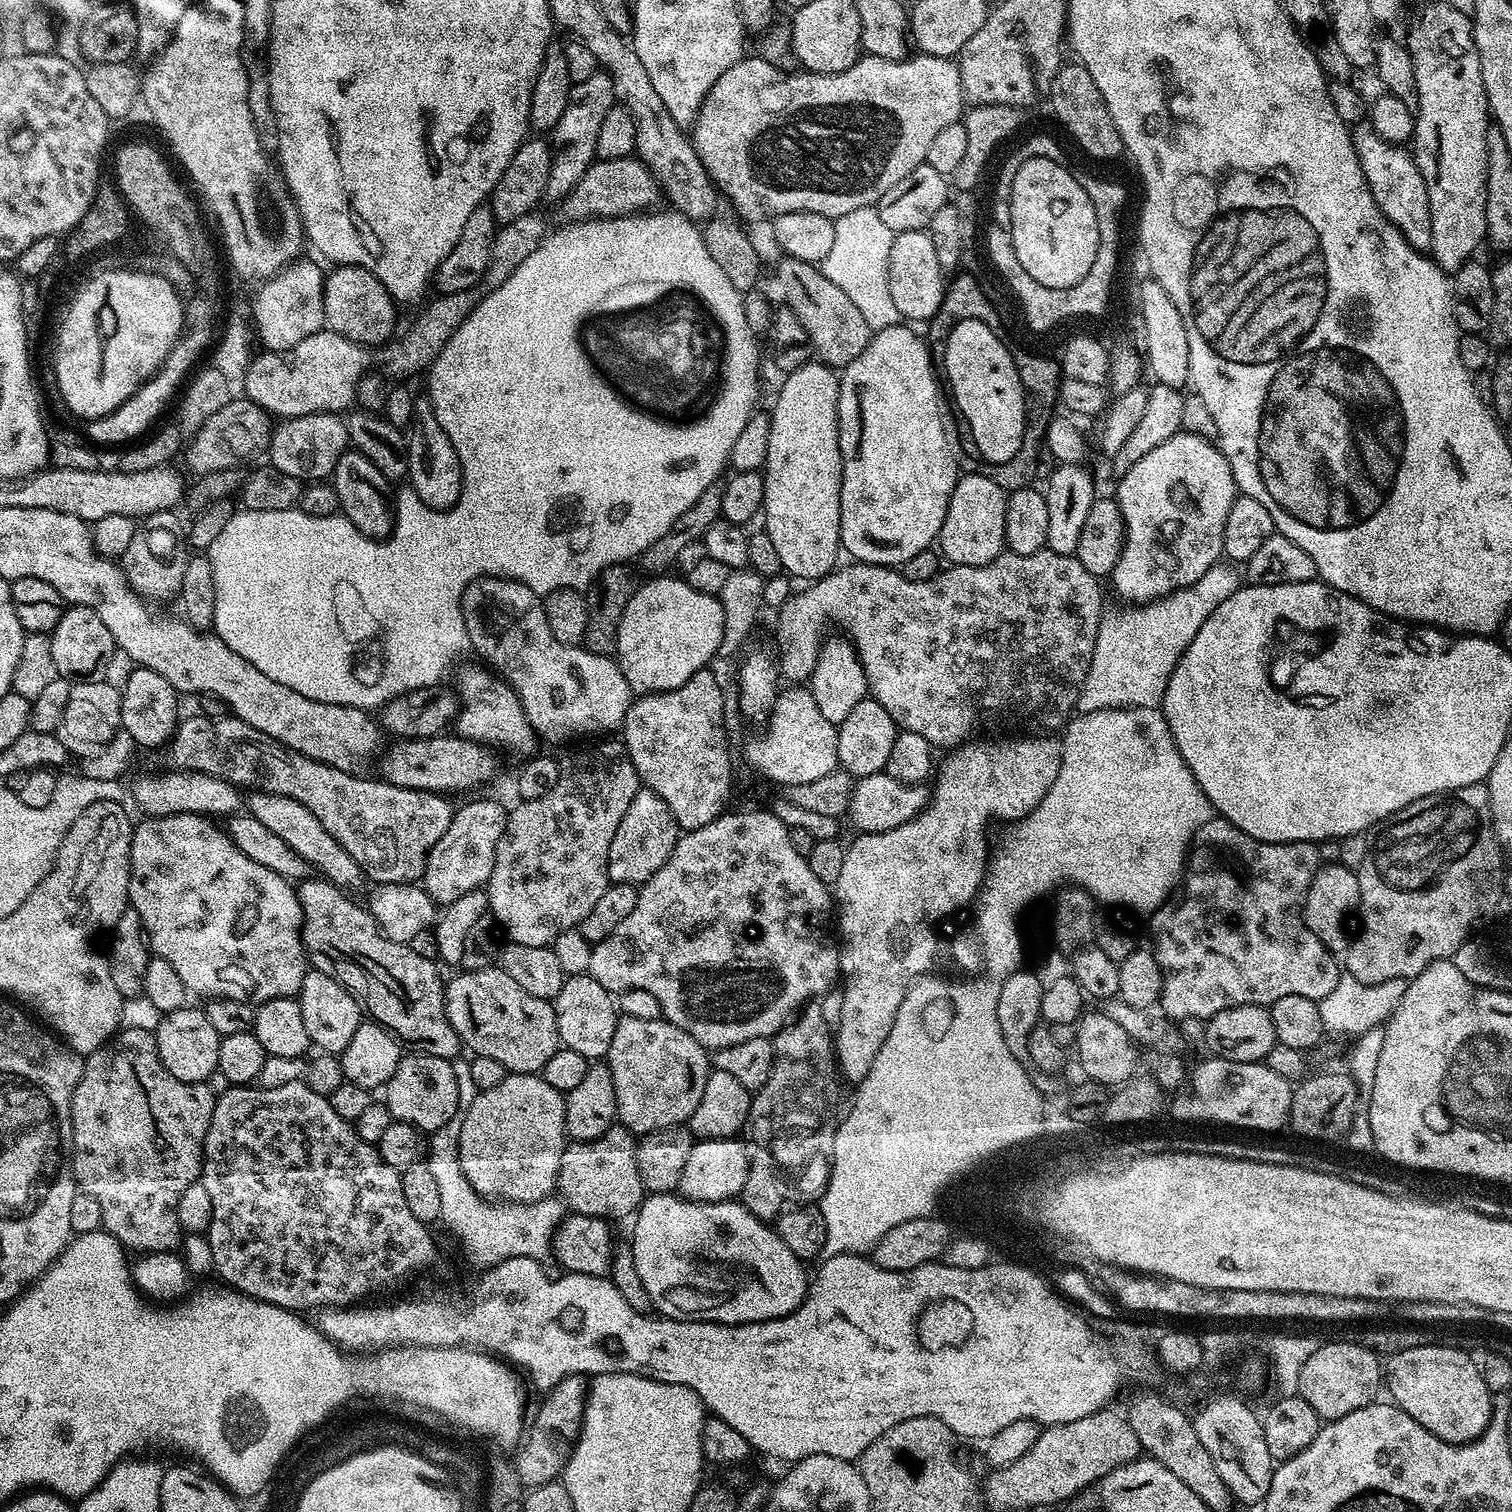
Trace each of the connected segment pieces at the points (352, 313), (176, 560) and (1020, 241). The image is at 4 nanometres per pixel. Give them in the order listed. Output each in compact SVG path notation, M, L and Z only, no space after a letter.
M342 264L324 277L324 322L329 332L337 332L350 342L365 346L380 346L393 339L396 328L397 301L370 274L370 270L353 264Z
M169 510L143 517L139 521L134 538L130 538L130 546L126 546L124 551L122 567L128 587L145 601L175 601L180 595L182 574L186 574L190 548L186 543L185 525L180 525L176 514L175 511Z
M1031 157L1018 167L1012 188L1010 222L1014 254L1030 278L1042 286L1059 290L1078 285L1089 273L1094 258L1100 254L1100 231L1091 191L1085 185L1084 188L1080 185L1079 178L1068 166L1051 161L1050 158Z

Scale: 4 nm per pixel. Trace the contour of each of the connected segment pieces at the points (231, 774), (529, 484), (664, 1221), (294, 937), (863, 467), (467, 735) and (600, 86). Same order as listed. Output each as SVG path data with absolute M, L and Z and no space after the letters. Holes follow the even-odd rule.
M223 714L215 720L212 716L192 716L189 720L181 719L176 725L174 739L171 741L170 748L184 755L183 767L190 772L201 772L202 774L210 774L217 776L223 780L229 780L230 783L241 786L243 789L255 790L258 792L269 792L275 796L285 796L286 798L294 798L294 802L302 802L302 806L306 806L306 810L310 810L314 814L314 818L318 818L318 822L322 822L322 826L326 826L326 830L334 837L337 842L346 850L346 854L350 854L350 858L354 858L354 862L359 864L361 869L376 884L415 884L424 875L424 867L428 861L430 850L438 842L438 838L442 838L442 834L446 834L446 830L452 821L453 805L448 805L443 795L438 792L423 792L417 788L403 788L402 786L394 786L385 782L383 779L363 780L360 776L352 776L351 771L343 768L331 768L328 764L323 764L317 760L311 760L309 756L303 756L300 752L296 752L292 748L287 748L285 744L279 744L274 738L270 738L266 734L262 734L262 730L254 730L254 726L250 726L246 722L242 722L238 717L231 714Z
M563 226L557 227L556 232L549 231L544 239L541 240L539 246L530 254L530 258L526 258L526 262L522 262L522 266L518 266L518 270L514 270L514 274L510 274L510 278L506 278L506 282L502 282L502 286L498 286L498 290L488 293L482 303L469 314L466 322L462 322L462 326L458 326L458 330L454 330L450 342L446 342L446 346L438 354L438 358L432 363L432 367L426 373L426 379L428 379L427 399L432 401L434 415L438 418L438 422L442 422L442 430L446 430L446 434L458 454L460 464L464 468L462 494L455 506L447 510L429 511L427 513L428 517L424 520L424 528L412 528L414 493L411 487L404 486L404 489L400 492L400 497L397 495L394 500L392 534L383 542L374 542L370 537L362 536L349 520L345 520L339 515L314 518L301 512L299 507L294 507L290 510L266 510L265 512L262 510L237 511L226 522L222 534L218 534L218 538L214 538L214 542L206 550L208 561L214 570L214 594L216 595L215 635L219 636L222 642L226 642L226 646L230 646L230 650L234 650L234 654L246 658L246 662L250 662L250 666L255 666L258 670L262 670L262 674L266 674L266 678L274 678L274 682L282 682L282 686L290 686L290 690L298 690L298 694L306 694L306 698L310 698L314 702L345 704L351 708L362 708L365 710L373 710L372 708L374 708L376 710L389 700L395 698L395 696L407 694L418 688L439 685L444 680L442 679L444 671L447 670L452 659L463 648L466 648L464 619L460 609L460 595L466 590L466 586L471 580L476 580L483 575L503 576L506 580L517 580L520 584L524 584L530 590L534 590L537 596L541 598L549 596L554 590L559 588L584 590L595 580L596 575L603 568L609 568L615 564L624 564L629 562L628 560L635 561L640 553L645 552L654 542L658 542L658 538L662 538L662 534L670 532L674 522L678 522L678 518L682 514L686 514L686 510L690 510L690 506L694 506L694 502L698 502L698 498L702 498L702 494L711 484L717 483L719 476L716 475L723 470L724 464L726 468L726 465L729 463L732 447L736 439L738 439L738 433L746 427L746 422L752 417L753 412L757 411L756 395L760 392L760 352L756 349L756 344L758 344L757 337L752 335L750 326L746 326L744 300L736 300L736 304L720 304L720 296L712 296L712 292L708 292L708 300L712 300L712 308L716 308L716 316L720 316L720 320L724 320L724 328L728 328L728 348L724 348L724 340L720 340L720 332L716 332L716 324L712 324L712 320L708 320L708 316L704 316L704 312L700 312L700 308L696 308L696 304L692 304L692 300L688 300L688 296L668 296L668 300L660 300L660 304L652 304L652 308L648 308L648 312L638 312L638 316L632 318L632 320L614 320L614 324L610 324L610 326L606 326L606 324L602 326L602 320L589 320L589 324L586 325L588 333L584 336L584 339L581 341L578 338L573 338L572 324L576 324L576 320L580 320L580 316L584 316L584 312L592 312L592 308L600 308L600 304L606 299L606 294L611 294L612 288L620 288L620 280L628 280L628 272L632 272L632 268L628 268L628 264L616 264L616 268L612 268L612 272L608 272L608 268L604 268L604 264L600 264L600 244L572 244L572 232L567 232ZM584 348L589 349L587 354L584 353ZM636 356L640 356L640 360L644 360L644 356L648 356L648 364L632 364L632 360L636 360ZM600 372L604 372L607 378L614 383L614 389L600 377Z
M652 1194L636 1209L632 1222L630 1247L634 1254L634 1266L638 1266L642 1273L642 1286L646 1286L646 1290L657 1297L672 1296L672 1308L676 1311L673 1313L677 1317L710 1320L714 1324L753 1324L763 1320L777 1320L796 1311L797 1306L808 1294L810 1280L809 1277L804 1277L805 1265L792 1253L790 1246L786 1246L786 1242L782 1242L782 1238L776 1233L775 1227L758 1219L739 1199L733 1198L710 1202L709 1204L698 1204L691 1200L677 1198L672 1194Z
M183 812L173 816L150 816L141 821L141 824L139 821L132 829L128 903L134 910L138 910L138 918L144 927L144 934L151 951L157 956L166 958L166 962L170 962L170 966L174 966L174 971L182 977L182 982L188 987L189 993L196 995L197 992L198 995L204 996L203 998L245 1000L250 1005L259 1006L274 998L295 997L302 986L302 978L310 970L310 964L304 957L306 945L302 935L302 925L305 915L300 900L296 897L296 888L289 881L274 874L274 870L266 870L266 866L254 862L254 858L246 858L246 854L242 854L242 850L238 850L238 846L234 846L227 831L221 825L219 828L216 825L219 823L213 822L207 816Z
M903 323L889 328L881 328L873 335L871 342L839 373L840 397L838 398L838 418L840 419L840 453L844 463L844 481L840 495L840 542L845 553L849 552L853 561L862 564L883 564L885 566L899 566L906 562L906 558L914 558L922 550L932 548L937 543L942 522L946 518L946 510L950 506L950 494L954 494L954 486L958 479L956 460L948 449L948 432L944 429L944 420L940 417L940 388L938 377L932 369L932 356L928 352L928 345L904 328Z
M479 667L462 669L456 680L454 692L458 697L458 711L454 716L455 731L466 740L475 740L493 749L526 751L532 743L537 743L538 737L524 713L518 694L499 675L493 674L487 667Z
M598 70L586 82L572 85L568 95L566 110L562 110L562 118L558 118L556 127L550 133L550 147L552 149L552 165L550 178L546 182L545 197L550 201L571 197L576 184L586 174L586 170L596 160L596 146L598 144L598 130L602 126L606 114L617 103L612 79L608 73Z

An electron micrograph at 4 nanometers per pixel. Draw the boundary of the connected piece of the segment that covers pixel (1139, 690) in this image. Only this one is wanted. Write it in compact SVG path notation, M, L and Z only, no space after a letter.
M1218 562L1210 570L1206 570L1206 574L1198 578L1198 582L1185 588L1177 588L1168 596L1151 602L1140 602L1135 606L1124 606L1126 608L1121 612L1109 611L1100 621L1094 654L1090 658L1084 684L1080 687L1075 711L1082 713L1107 708L1160 708L1164 702L1166 686L1170 682L1170 674L1174 674L1182 654L1190 646L1194 634L1198 634L1202 622L1206 622L1206 618L1210 618L1210 614L1214 614L1214 610L1218 610L1218 606L1241 587L1241 573L1239 576L1231 567L1235 568L1231 563Z

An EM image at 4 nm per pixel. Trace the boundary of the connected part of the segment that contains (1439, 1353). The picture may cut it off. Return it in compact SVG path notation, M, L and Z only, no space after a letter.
M1428 1345L1416 1346L1414 1349L1406 1349L1401 1352L1391 1353L1386 1360L1386 1392L1390 1395L1391 1403L1397 1408L1401 1408L1406 1414L1410 1414L1410 1418L1414 1418L1414 1422L1418 1422L1426 1430L1430 1430L1440 1440L1445 1440L1448 1444L1468 1444L1472 1440L1478 1439L1484 1433L1490 1418L1492 1417L1492 1397L1493 1393L1489 1392L1486 1382L1482 1382L1482 1374L1478 1374L1478 1370L1474 1366L1471 1355L1467 1351L1458 1348L1451 1348L1444 1345Z

